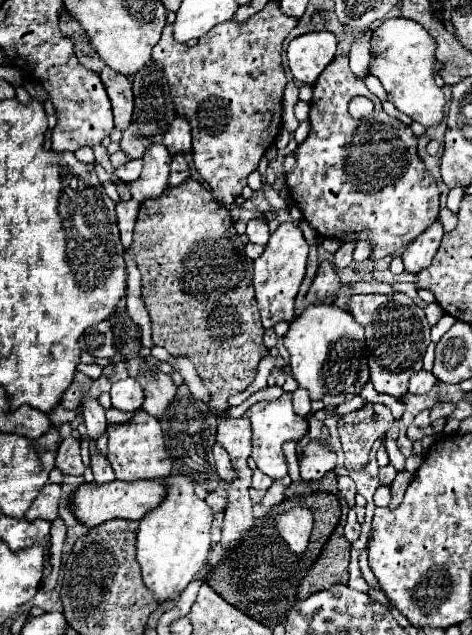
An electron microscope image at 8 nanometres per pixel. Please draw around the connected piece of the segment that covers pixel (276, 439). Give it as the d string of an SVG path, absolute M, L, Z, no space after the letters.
M284 392L278 400L256 402L244 412L244 418L248 418L252 426L252 458L256 460L258 468L272 479L284 478L288 474L288 464L282 452L282 444L286 440L300 440L308 430L306 418L300 418L292 410L292 394Z

